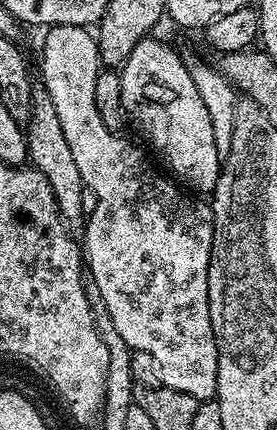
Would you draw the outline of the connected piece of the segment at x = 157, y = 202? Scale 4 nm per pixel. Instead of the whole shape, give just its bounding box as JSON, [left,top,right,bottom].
[40,25,218,403]

